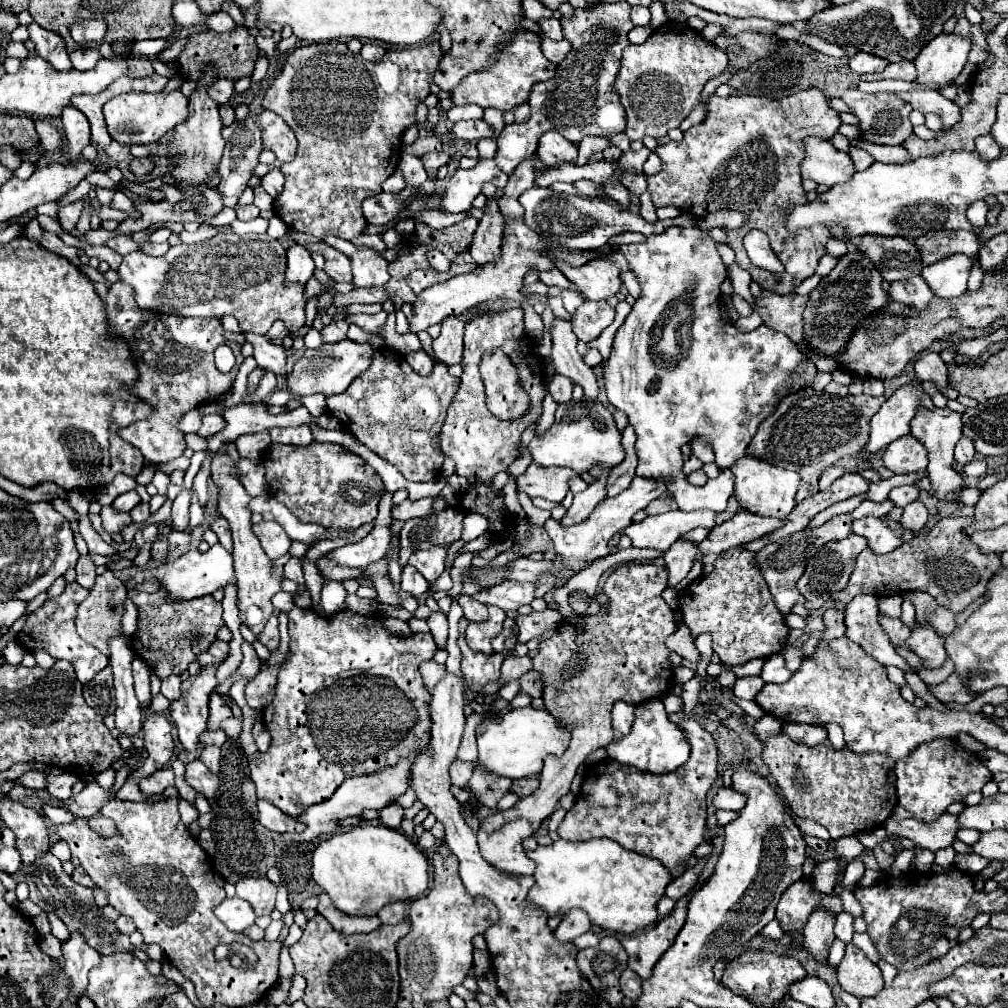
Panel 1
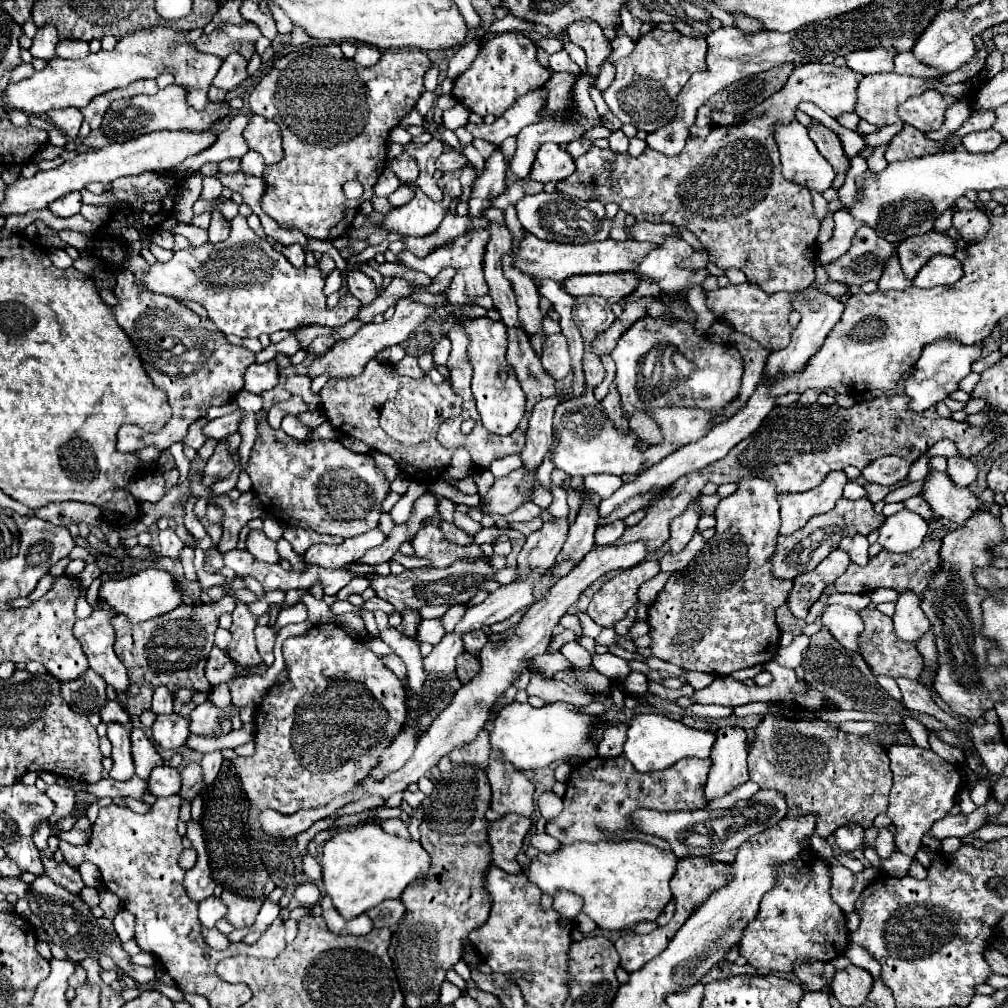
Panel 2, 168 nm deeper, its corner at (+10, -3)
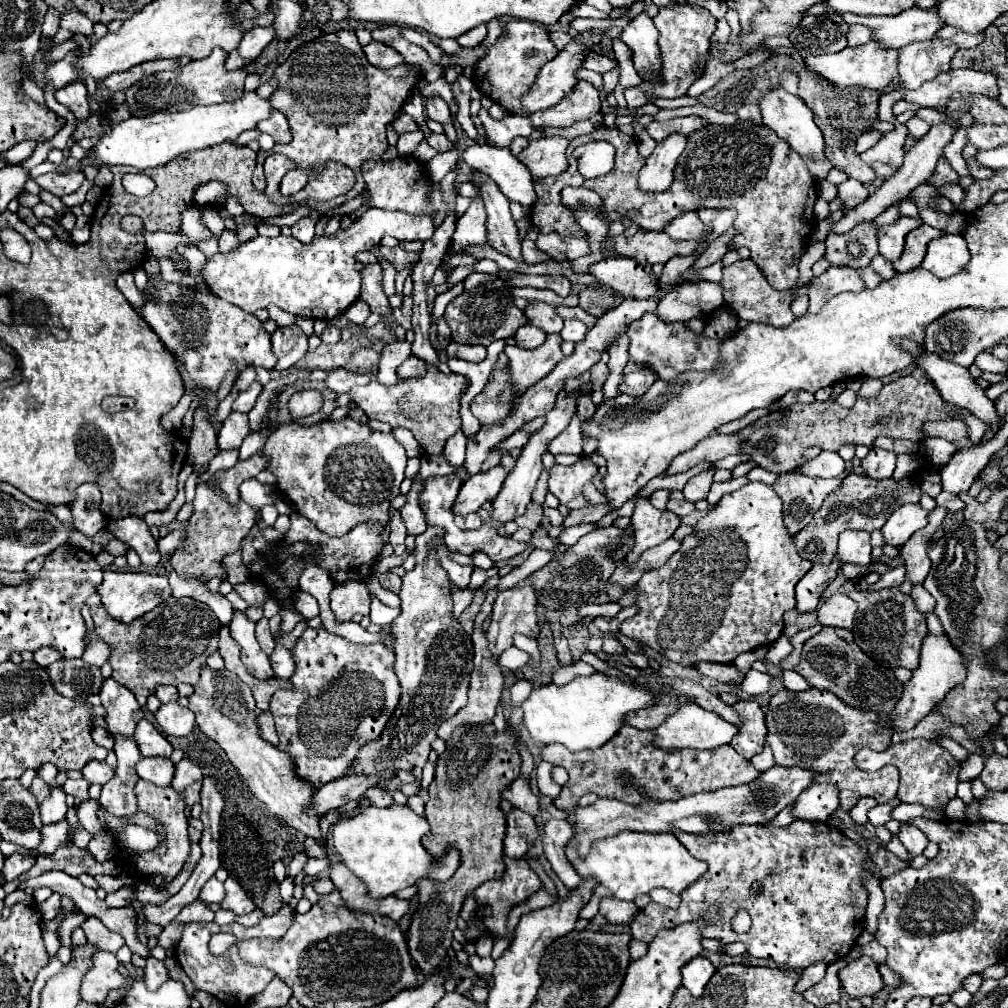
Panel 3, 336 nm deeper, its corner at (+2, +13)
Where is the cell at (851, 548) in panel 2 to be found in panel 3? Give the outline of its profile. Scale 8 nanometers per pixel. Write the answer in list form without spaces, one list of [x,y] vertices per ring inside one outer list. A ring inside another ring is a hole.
[[[847,530],[839,536],[839,550],[837,550],[841,564],[853,564],[853,566],[867,566],[871,558],[871,544],[869,544],[869,532],[861,530]]]

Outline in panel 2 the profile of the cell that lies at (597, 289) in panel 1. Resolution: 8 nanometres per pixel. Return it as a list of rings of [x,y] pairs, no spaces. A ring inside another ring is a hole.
[[[615,272],[615,274],[601,274],[601,276],[573,276],[561,282],[563,288],[571,296],[587,296],[595,294],[605,298],[609,304],[621,302],[637,288],[637,278],[633,272]]]

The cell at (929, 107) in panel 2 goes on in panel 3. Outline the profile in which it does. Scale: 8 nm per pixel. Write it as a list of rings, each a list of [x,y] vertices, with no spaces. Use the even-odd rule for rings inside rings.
[[[949,70],[921,84],[921,88],[909,90],[905,100],[935,108],[945,106],[953,92],[961,92],[963,96],[969,96],[973,92],[989,92],[987,98],[997,100],[997,76],[977,70]]]

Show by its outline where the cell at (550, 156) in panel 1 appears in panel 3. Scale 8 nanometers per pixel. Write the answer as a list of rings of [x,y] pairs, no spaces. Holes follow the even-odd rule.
[[[539,138],[527,144],[527,148],[519,154],[519,160],[529,168],[533,178],[557,176],[567,168],[565,148],[569,140],[565,138]]]

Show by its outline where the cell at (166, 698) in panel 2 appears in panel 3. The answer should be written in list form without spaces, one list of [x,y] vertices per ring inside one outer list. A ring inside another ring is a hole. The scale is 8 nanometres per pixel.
[[[159,686],[157,692],[155,692],[155,696],[157,696],[163,704],[167,704],[167,702],[175,702],[175,700],[179,698],[175,686]]]

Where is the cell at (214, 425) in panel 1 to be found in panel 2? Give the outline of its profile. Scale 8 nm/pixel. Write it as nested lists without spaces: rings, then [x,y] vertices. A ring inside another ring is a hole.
[[[235,410],[233,414],[227,414],[223,418],[217,418],[217,420],[211,420],[203,426],[203,434],[207,438],[213,438],[213,440],[221,440],[233,432],[237,432],[237,426],[239,426],[239,410]]]

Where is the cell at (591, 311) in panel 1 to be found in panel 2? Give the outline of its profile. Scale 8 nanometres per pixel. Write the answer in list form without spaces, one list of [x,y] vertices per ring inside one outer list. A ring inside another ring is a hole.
[[[563,332],[547,336],[545,348],[541,354],[541,364],[547,374],[551,374],[555,380],[563,380],[571,372],[571,356],[569,356],[569,344]]]

